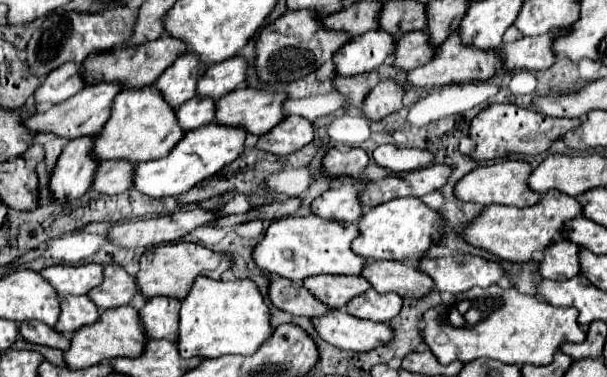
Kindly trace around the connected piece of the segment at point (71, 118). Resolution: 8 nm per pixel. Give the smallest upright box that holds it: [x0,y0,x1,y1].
[25,82,123,140]

